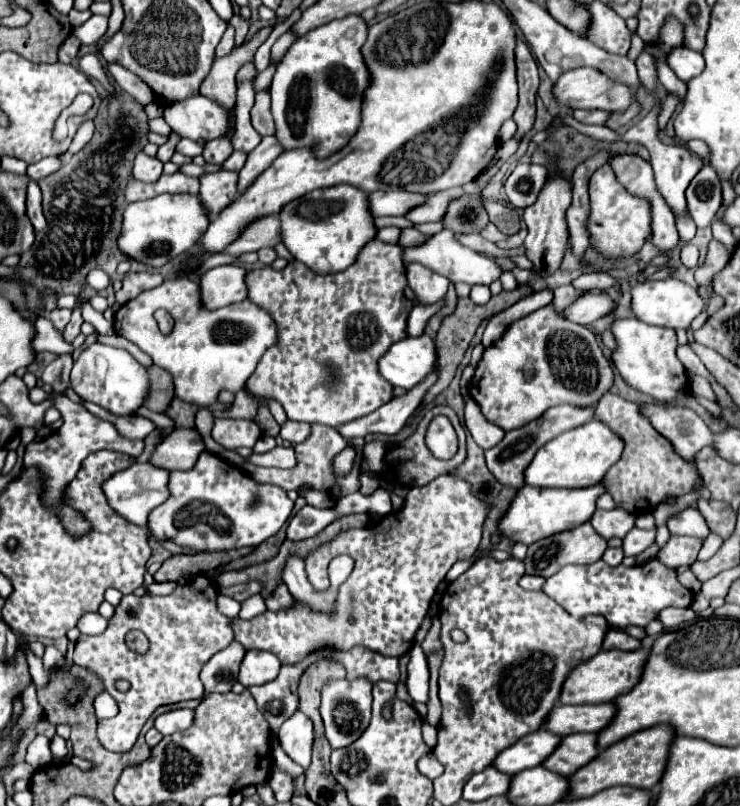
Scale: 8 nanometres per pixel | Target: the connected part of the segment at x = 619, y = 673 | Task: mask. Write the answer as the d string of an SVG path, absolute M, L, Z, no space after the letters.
M601 650L593 658L577 664L565 678L561 688L561 702L563 704L601 704L611 702L619 694L631 690L631 686L639 680L641 668L647 660L647 652L623 652L623 650Z

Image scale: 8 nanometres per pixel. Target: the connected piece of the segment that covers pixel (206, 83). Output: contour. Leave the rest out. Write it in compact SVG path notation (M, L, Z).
M265 26L257 30L249 42L243 42L241 46L235 46L227 56L217 58L213 62L209 76L201 84L201 96L217 102L221 108L227 108L227 110L233 108L235 92L237 92L235 76L243 64L253 60L257 48L267 40L271 30L273 26Z

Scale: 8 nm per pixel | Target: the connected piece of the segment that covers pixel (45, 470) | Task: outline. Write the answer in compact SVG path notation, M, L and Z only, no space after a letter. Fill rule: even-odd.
M57 394L55 408L63 416L63 426L39 442L35 440L35 442L27 444L25 454L23 454L23 466L37 468L41 472L41 504L45 508L57 512L57 518L61 520L65 532L69 532L71 536L85 536L89 532L89 520L85 520L85 516L81 512L77 512L73 506L65 504L65 490L67 490L69 482L75 478L81 462L91 452L97 452L97 450L113 450L113 452L121 452L121 454L137 458L145 450L145 442L121 438L117 434L117 430L113 428L113 424L93 416L91 412L85 410L83 404L71 402L67 396Z

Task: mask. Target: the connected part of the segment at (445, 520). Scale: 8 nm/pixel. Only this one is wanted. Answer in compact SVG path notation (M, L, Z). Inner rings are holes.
M453 474L439 476L423 488L411 488L405 498L403 508L383 516L379 520L379 524L375 524L373 528L367 526L367 528L345 530L307 554L307 558L305 558L307 578L317 592L323 592L329 588L327 566L333 556L349 554L355 560L355 568L353 568L351 576L339 586L337 600L335 600L331 612L319 612L319 616L317 616L315 612L311 614L311 606L303 606L303 602L295 600L291 608L285 608L279 612L267 610L261 616L255 616L251 620L231 618L231 628L235 632L235 640L245 650L267 650L267 652L275 654L281 660L281 664L297 664L303 658L307 658L309 654L323 650L323 648L333 648L333 650L343 652L353 646L365 646L365 648L379 652L383 656L395 656L395 658L403 656L413 646L415 632L419 630L419 626L427 614L427 608L429 608L429 602L437 590L437 584L445 578L445 574L449 572L449 568L455 562L469 560L477 552L485 514L487 514L487 504L481 502L479 498L475 498L471 494L469 484L455 478ZM350 617L354 619L353 624L348 622Z

